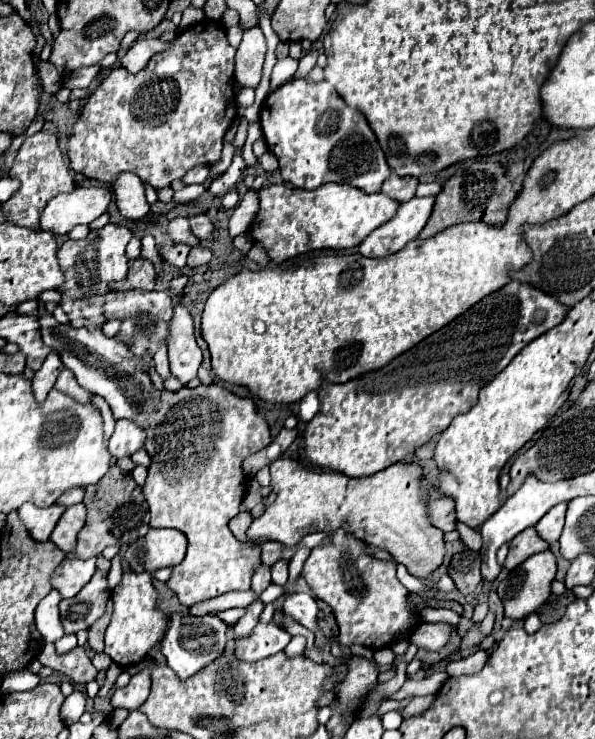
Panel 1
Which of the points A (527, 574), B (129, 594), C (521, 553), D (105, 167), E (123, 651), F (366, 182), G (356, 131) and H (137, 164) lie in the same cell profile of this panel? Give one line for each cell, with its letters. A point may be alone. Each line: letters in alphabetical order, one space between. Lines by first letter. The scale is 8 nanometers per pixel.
A
B E
C
D H
F G

